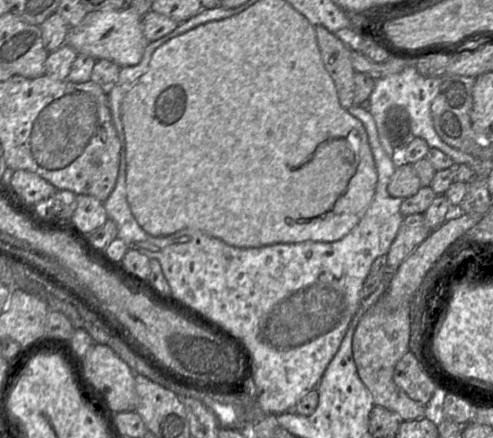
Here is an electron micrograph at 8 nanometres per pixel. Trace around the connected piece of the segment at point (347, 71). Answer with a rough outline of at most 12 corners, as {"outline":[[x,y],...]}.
{"outline":[[315,26],[325,69],[341,106],[353,106],[351,49]]}

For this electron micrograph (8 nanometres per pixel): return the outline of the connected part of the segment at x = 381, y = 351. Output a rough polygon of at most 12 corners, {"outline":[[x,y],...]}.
{"outline":[[410,304],[362,316],[352,351],[374,404],[415,420],[435,412],[396,385],[408,352]]}

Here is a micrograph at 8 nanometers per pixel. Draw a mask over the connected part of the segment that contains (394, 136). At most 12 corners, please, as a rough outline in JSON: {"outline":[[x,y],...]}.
{"outline":[[399,106],[387,111],[379,140],[396,166],[393,148],[413,138],[408,112]]}

